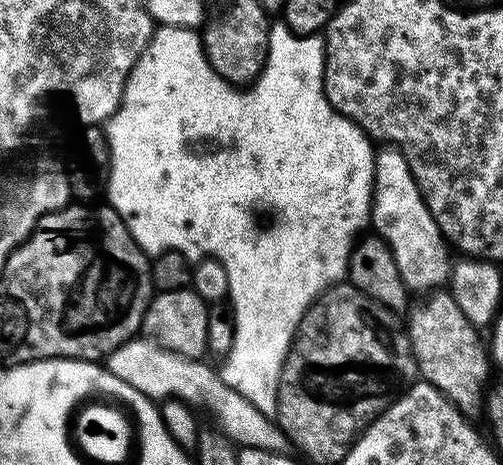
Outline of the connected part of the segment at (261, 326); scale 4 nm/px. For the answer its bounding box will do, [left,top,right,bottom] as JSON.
[104,25,373,418]

